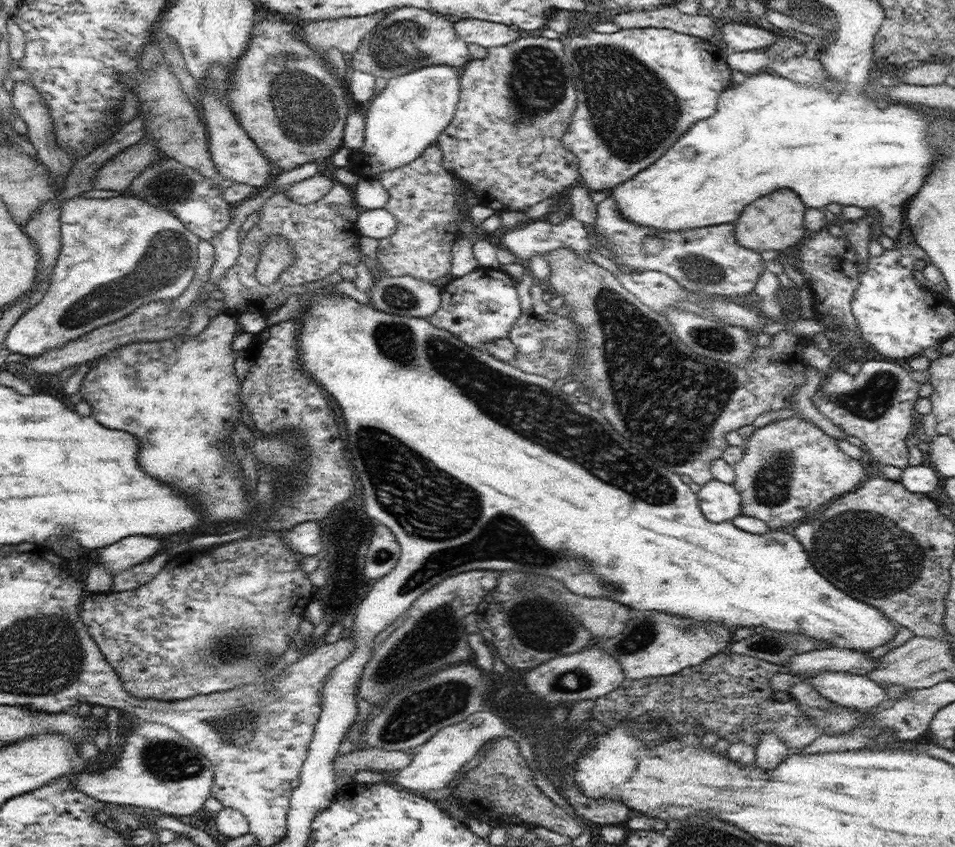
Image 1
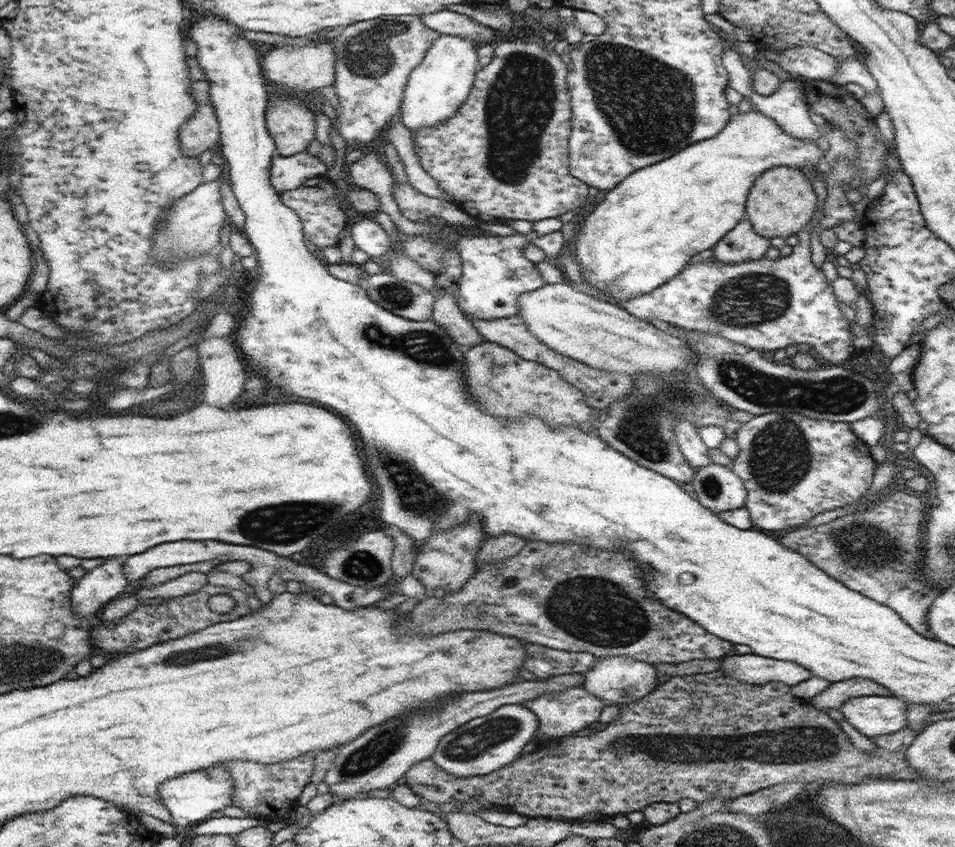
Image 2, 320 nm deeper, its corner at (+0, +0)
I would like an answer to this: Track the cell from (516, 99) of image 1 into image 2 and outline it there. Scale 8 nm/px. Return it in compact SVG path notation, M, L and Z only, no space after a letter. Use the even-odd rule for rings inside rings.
M523 41L504 42L495 45L494 57L490 64L480 68L475 76L475 82L468 98L463 102L454 116L433 127L424 127L413 132L414 143L417 144L418 157L423 169L437 180L443 192L447 192L451 200L466 213L467 217L479 222L495 221L505 223L507 220L529 220L536 222L545 218L558 217L568 211L574 211L588 196L589 184L578 180L569 171L569 138L571 133L570 90L567 84L569 67L562 61L562 56L552 51L548 52L546 41L536 44L526 44Z

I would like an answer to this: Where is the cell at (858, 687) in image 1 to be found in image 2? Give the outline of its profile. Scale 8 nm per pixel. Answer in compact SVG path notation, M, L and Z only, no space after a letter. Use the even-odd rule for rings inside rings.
M857 696L845 700L840 710L864 736L876 738L907 727L907 703L899 697Z

